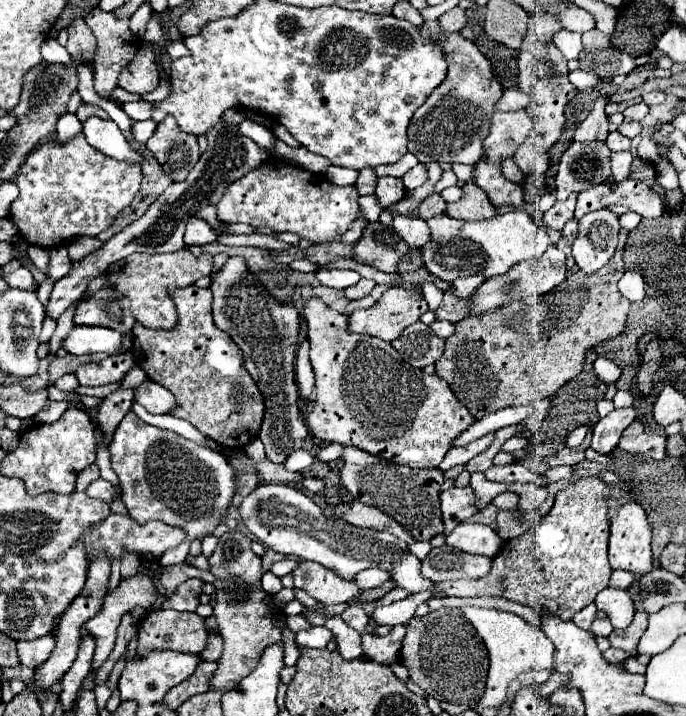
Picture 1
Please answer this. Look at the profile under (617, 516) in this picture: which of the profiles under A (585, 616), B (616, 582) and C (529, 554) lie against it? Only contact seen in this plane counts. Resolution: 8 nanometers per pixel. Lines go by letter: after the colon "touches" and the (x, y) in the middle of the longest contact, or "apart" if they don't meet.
A: apart
B: touches (624, 570)
C: touches (609, 530)

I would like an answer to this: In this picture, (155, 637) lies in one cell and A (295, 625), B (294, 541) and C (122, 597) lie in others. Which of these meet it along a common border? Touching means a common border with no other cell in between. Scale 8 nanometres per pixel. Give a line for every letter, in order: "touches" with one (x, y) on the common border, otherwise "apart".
A: apart
B: apart
C: touches (155, 610)

